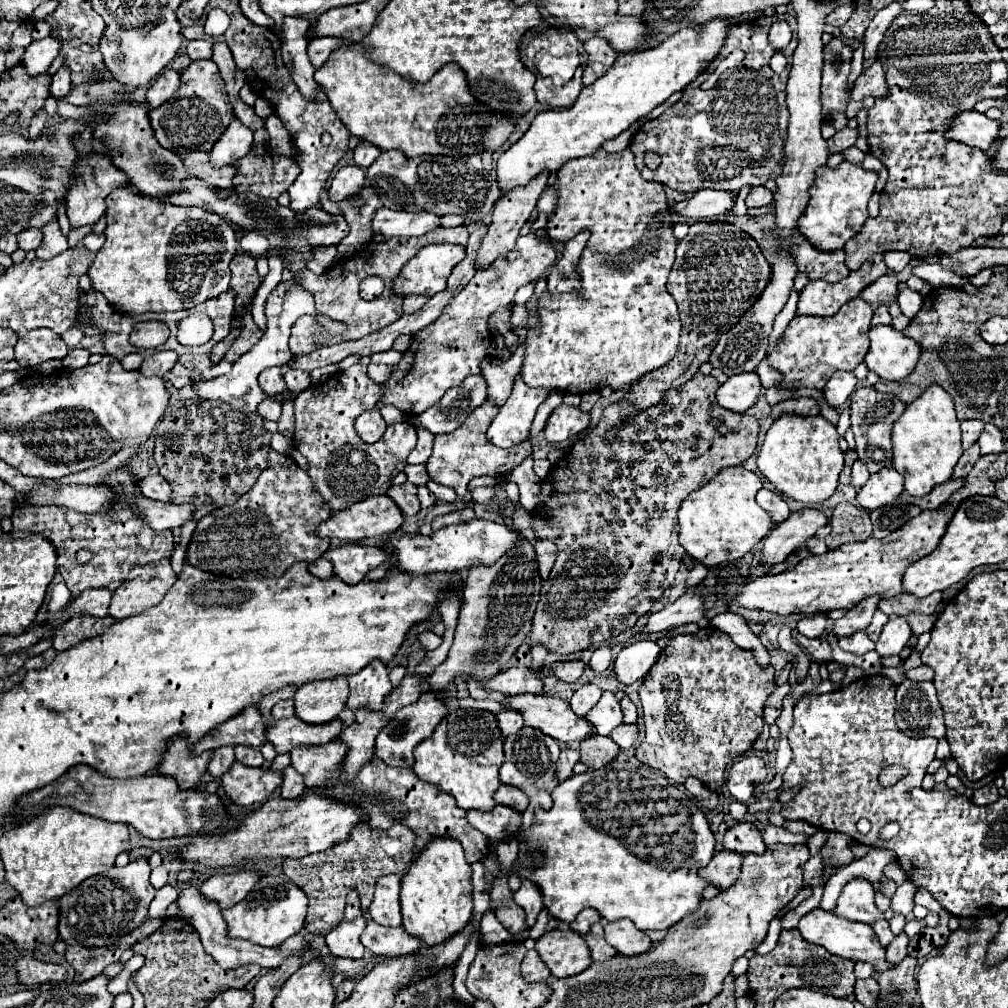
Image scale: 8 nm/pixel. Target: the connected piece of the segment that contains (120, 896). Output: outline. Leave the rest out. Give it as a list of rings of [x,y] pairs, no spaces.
[[[145,857],[129,861],[125,867],[111,867],[109,871],[85,879],[79,887],[59,899],[59,939],[65,943],[81,943],[87,947],[107,947],[119,941],[147,917],[155,887],[149,881],[151,865]]]

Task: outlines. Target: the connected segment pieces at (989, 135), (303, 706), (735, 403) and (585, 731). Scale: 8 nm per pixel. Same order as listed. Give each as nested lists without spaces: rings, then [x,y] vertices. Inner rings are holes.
[[[965,111],[963,115],[957,115],[957,119],[953,119],[951,129],[947,131],[945,137],[987,151],[997,141],[999,131],[1001,131],[999,121],[993,121],[977,111]]]
[[[337,675],[337,679],[321,679],[313,683],[305,683],[297,689],[293,701],[297,717],[305,723],[321,725],[339,717],[345,709],[349,697],[349,685],[345,675]]]
[[[739,373],[729,377],[717,389],[717,403],[723,409],[745,413],[761,395],[761,381],[757,373]]]
[[[515,695],[507,699],[507,707],[523,715],[527,727],[535,727],[557,741],[583,741],[593,735],[593,725],[585,717],[577,717],[569,703],[547,695]]]

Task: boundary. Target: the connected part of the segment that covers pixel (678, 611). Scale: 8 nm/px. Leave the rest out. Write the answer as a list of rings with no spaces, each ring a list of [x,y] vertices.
[[[689,589],[671,605],[652,613],[647,624],[642,629],[643,634],[663,633],[667,629],[687,625],[687,623],[703,623],[703,603],[695,589]]]

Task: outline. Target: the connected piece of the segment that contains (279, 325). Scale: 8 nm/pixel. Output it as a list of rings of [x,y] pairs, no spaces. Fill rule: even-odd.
[[[295,277],[289,281],[281,281],[269,295],[267,305],[265,305],[265,315],[267,315],[267,331],[263,333],[261,341],[245,355],[241,355],[241,359],[237,359],[233,363],[233,369],[227,375],[215,377],[215,379],[201,379],[201,381],[193,381],[193,389],[199,395],[199,399],[221,399],[225,403],[229,403],[235,411],[241,413],[253,413],[257,409],[257,405],[261,403],[261,399],[265,399],[265,393],[261,391],[261,387],[257,385],[257,377],[263,369],[273,367],[273,365],[287,365],[293,355],[287,347],[287,339],[289,339],[289,329],[291,325],[301,317],[301,315],[313,315],[315,313],[315,303],[313,297],[307,291],[301,291],[295,283]]]

